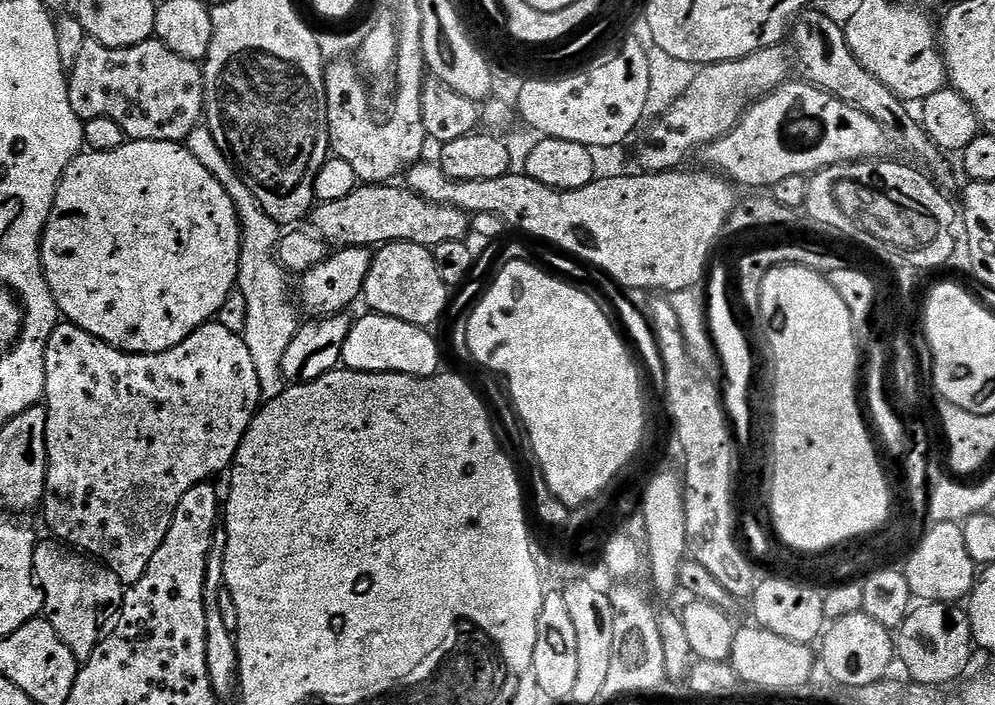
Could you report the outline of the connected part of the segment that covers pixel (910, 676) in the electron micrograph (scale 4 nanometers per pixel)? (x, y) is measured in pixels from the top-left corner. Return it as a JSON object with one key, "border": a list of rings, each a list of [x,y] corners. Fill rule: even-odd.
{"border":[[[920,602],[894,632],[894,652],[904,663],[907,679],[931,688],[956,680],[968,668],[974,653],[972,627],[967,611],[956,604]]]}

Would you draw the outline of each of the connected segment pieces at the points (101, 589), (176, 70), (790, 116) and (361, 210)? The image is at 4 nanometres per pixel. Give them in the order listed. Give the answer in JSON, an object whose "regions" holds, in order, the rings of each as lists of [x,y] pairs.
{"regions":[[[[55,538],[47,539],[37,543],[32,567],[36,583],[44,593],[43,615],[50,626],[54,626],[58,638],[70,646],[70,654],[74,654],[77,662],[83,662],[90,658],[90,654],[94,654],[106,629],[119,617],[126,585],[120,581],[118,574],[104,564],[65,546]]],[[[155,38],[125,48],[102,46],[88,39],[68,77],[70,106],[80,120],[110,118],[133,140],[184,142],[206,116],[204,69],[195,60],[174,54]]],[[[792,78],[769,92],[762,100],[756,101],[744,117],[737,122],[734,130],[702,150],[703,167],[725,178],[733,185],[744,188],[771,189],[773,184],[782,182],[794,174],[811,177],[824,168],[835,164],[854,164],[858,160],[875,160],[883,157],[886,145],[886,131],[882,125],[860,108],[832,96],[818,85],[807,84],[800,78]]],[[[365,184],[346,198],[338,198],[338,202],[317,203],[310,213],[311,231],[329,245],[336,244],[332,246],[369,250],[398,242],[433,249],[442,242],[464,240],[469,235],[470,216],[461,208],[430,202],[407,186],[392,187],[396,186]]]]}

